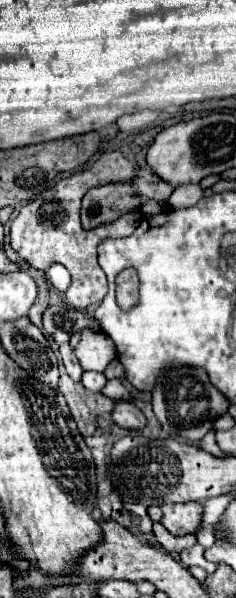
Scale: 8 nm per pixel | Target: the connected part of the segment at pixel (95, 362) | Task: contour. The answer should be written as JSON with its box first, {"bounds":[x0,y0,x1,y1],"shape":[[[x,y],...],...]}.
{"bounds":[75,329,115,373],"shape":[[[83,329],[83,337],[75,347],[79,363],[85,371],[99,371],[103,373],[105,367],[115,359],[113,341],[109,337],[95,337],[93,331]]]}

